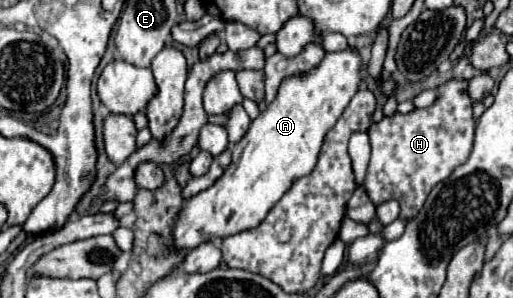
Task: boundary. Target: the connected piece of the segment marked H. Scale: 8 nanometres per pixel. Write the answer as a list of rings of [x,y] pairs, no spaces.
[[[449,80],[439,86],[439,100],[429,108],[417,108],[411,114],[397,112],[373,124],[369,128],[371,160],[363,184],[371,202],[379,206],[387,200],[397,200],[401,204],[401,220],[417,216],[431,188],[469,158],[473,132],[475,120],[467,80]]]

